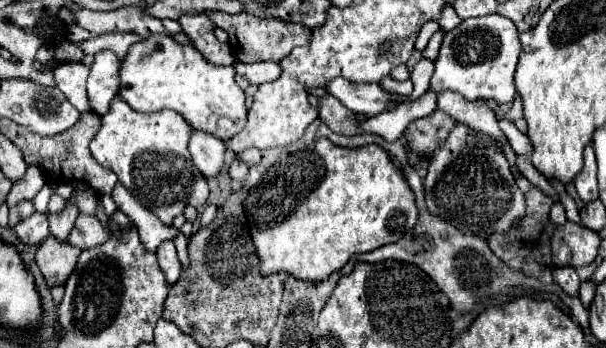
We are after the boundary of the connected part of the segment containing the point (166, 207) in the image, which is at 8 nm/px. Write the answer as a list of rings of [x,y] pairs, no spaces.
[[[115,96],[109,112],[101,116],[101,130],[91,140],[91,154],[101,166],[113,170],[119,182],[123,182],[147,210],[157,214],[163,224],[171,226],[171,220],[177,214],[183,214],[187,204],[193,204],[195,200],[195,208],[205,206],[209,196],[205,176],[189,158],[187,142],[191,132],[193,128],[173,110],[141,114]]]

